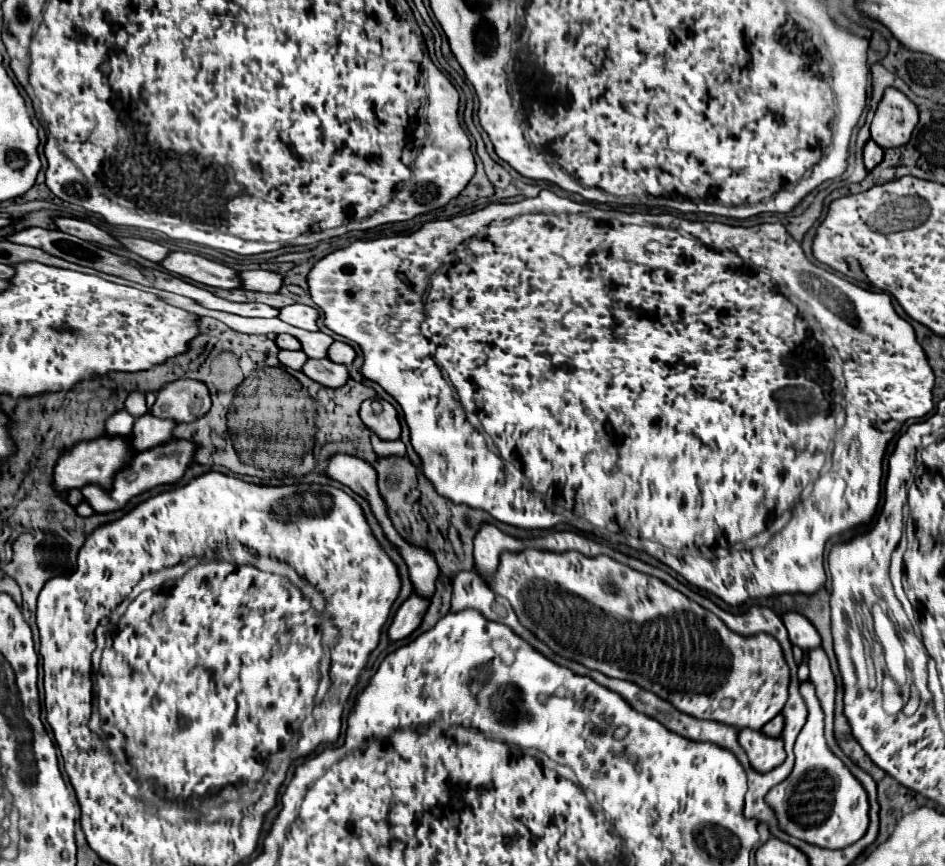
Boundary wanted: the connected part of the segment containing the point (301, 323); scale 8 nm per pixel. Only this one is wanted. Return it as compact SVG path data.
M301 303L281 307L279 319L305 331L317 331L317 309L301 305Z

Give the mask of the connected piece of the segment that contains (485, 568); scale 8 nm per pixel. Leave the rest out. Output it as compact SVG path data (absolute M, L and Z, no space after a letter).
M485 523L481 531L474 537L474 564L481 573L493 575L499 565L499 555L503 551L523 551L529 549L531 543L517 543L515 537L505 535L495 525Z

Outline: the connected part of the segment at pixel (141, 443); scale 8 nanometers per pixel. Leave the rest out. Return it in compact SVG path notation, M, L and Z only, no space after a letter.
M147 413L139 419L135 419L129 445L133 447L135 453L141 453L141 451L147 451L149 447L157 447L161 443L167 443L171 439L173 427L175 427L173 421L155 419L153 415Z

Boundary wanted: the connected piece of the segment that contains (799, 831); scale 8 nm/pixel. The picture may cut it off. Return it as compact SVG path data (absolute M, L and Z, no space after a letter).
M809 681L801 683L799 693L805 699L809 715L795 743L795 767L789 779L781 781L773 787L773 791L769 791L769 795L765 795L765 803L773 807L779 829L787 835L823 849L845 849L859 841L867 831L867 793L849 769L829 751L823 737L823 711L815 697L813 685Z

